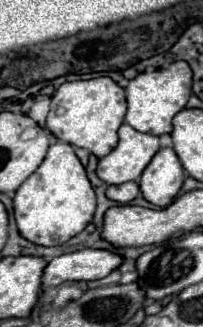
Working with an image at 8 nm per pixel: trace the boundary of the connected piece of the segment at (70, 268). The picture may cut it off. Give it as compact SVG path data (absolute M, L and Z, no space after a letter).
M81 249L65 253L49 261L43 273L43 289L57 287L67 281L95 281L107 277L123 265L123 257L107 249Z

